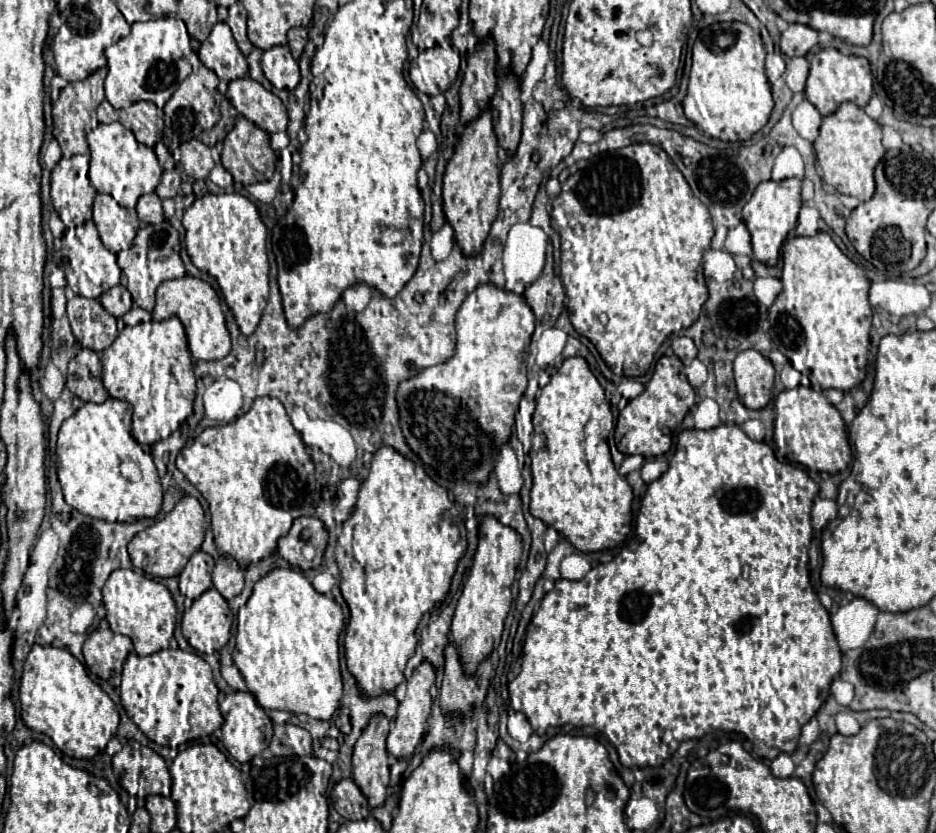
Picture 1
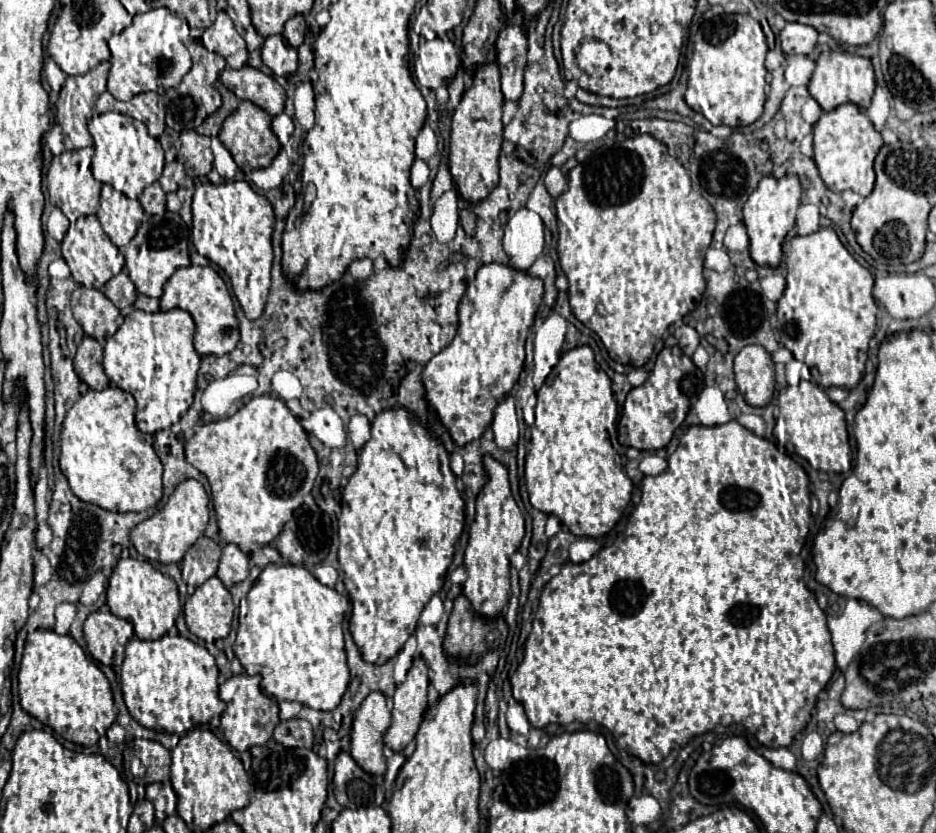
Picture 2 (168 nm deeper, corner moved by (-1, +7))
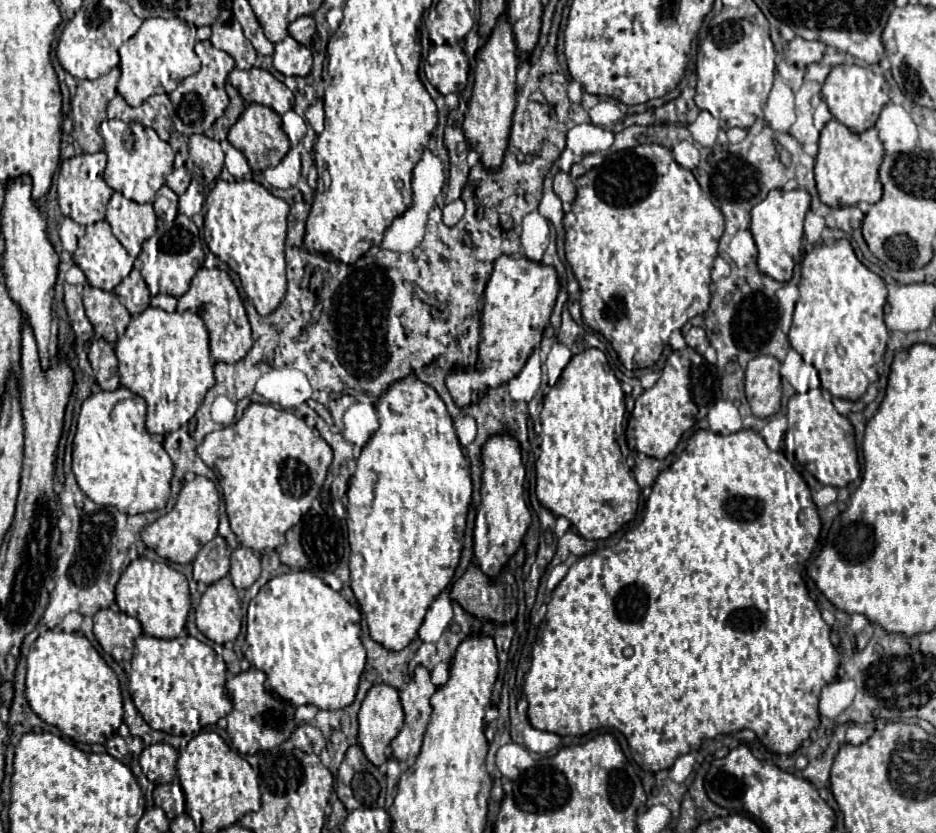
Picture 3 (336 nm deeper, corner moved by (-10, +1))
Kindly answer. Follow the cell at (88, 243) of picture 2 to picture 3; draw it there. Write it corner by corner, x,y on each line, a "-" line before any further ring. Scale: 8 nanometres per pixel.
95,222
85,228
85,234
78,240
77,252
73,254
75,264
85,272
87,282
95,288
111,292
133,268
133,258
127,254
127,250
121,246
121,242
113,236
111,226
103,222

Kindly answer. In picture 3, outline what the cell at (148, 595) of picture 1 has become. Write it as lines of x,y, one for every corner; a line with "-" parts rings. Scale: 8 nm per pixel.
149,558
133,560
121,574
115,586
115,600
121,612
135,616
143,632
157,638
177,638
185,630
185,620
191,610
187,578
173,570
167,562
151,562

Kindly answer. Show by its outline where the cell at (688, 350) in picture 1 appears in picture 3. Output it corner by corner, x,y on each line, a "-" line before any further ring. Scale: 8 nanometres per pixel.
691,326
691,330
685,334
685,342
693,350
697,350
699,354
703,354
707,350
707,346
709,346
709,340
707,340
705,330
703,328
697,328
697,326

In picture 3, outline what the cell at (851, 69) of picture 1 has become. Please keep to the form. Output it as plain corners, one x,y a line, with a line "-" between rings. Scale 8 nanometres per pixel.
861,64
835,66
829,72
821,92
823,92
823,98
829,106
829,112
841,124
845,124
849,130
853,130
855,134
861,134
861,132
873,128
877,118
879,118
879,112
889,102
889,86
887,86
885,78
881,74
875,74
871,68
861,66

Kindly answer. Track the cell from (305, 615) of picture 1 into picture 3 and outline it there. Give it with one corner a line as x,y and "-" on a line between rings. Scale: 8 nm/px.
299,570
269,580
249,603
246,623
243,654
251,666
267,674
267,686
281,698
295,706
315,704
321,710
339,710
355,700
367,656
361,644
361,614
321,578
309,570

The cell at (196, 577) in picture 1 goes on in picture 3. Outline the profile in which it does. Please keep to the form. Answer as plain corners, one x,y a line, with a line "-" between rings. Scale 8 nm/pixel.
215,536
209,544
205,544
193,560
193,578
203,584
213,584
227,576
229,572
229,546
225,538

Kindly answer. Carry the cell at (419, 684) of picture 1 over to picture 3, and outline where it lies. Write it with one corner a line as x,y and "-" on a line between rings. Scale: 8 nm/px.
417,666
411,682
403,688
401,704
405,710
405,724
401,732
391,740
391,750
397,760
413,760
423,742
423,734
431,714
431,696
435,694
435,686
431,684
429,670

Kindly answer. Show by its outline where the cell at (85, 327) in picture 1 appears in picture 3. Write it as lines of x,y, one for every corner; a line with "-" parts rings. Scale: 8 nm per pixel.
87,286
83,292
83,304
97,336
115,344
125,334
131,316
113,292

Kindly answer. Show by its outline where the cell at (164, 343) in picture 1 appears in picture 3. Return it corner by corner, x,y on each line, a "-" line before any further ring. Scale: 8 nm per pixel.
149,306
131,320
127,332
115,344
121,384
139,394
147,402
147,430
149,434
167,434
193,418
201,406
207,390
215,384
213,360
209,356
209,332
205,322
195,312
165,312

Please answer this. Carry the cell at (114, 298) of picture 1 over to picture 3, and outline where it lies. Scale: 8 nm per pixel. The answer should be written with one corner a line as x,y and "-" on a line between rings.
133,268
131,274
121,280
121,284
115,288
115,294
119,302
129,310
131,316
141,314
151,304
152,297
145,280
141,278
139,268

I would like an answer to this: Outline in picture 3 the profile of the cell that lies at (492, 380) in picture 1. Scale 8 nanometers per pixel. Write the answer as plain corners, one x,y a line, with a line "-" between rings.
501,256
495,260
495,270
483,292
483,340
479,346
479,358
485,368
481,372
459,368
447,376
447,388
461,408
477,402
487,386
497,388
507,384
521,372
533,352
533,346
539,346
541,342
543,328
549,324
557,292
559,282
553,266
527,260
525,256

